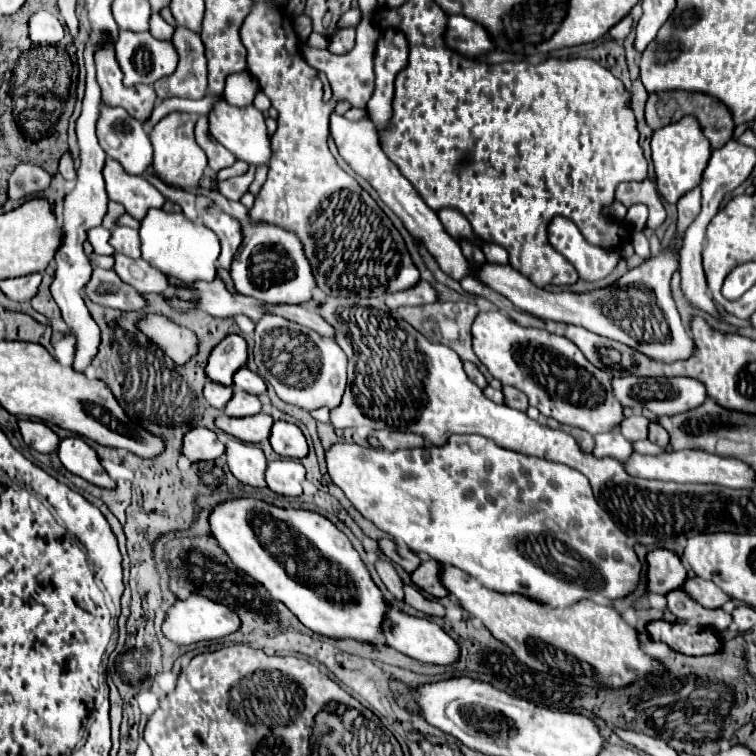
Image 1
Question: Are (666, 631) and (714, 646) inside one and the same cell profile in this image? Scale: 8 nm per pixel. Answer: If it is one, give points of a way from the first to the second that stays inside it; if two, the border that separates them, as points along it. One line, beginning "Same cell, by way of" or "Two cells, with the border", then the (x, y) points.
Same cell, by way of (673, 638)

